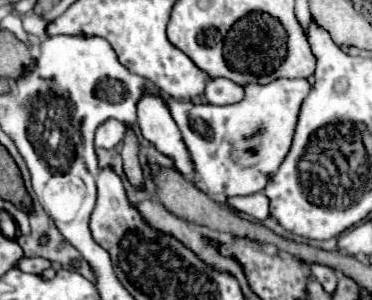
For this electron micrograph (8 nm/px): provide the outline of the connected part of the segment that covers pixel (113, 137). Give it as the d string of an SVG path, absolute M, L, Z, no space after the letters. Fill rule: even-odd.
M109 119L103 125L99 125L99 129L95 133L95 145L111 149L117 143L121 143L123 133L125 133L125 125L121 121L117 121L117 119Z

